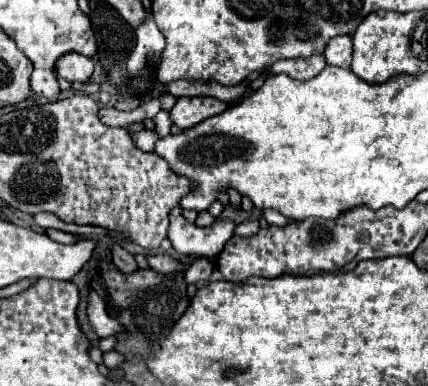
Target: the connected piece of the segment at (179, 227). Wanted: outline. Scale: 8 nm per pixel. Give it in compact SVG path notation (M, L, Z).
M176 205L170 211L168 239L172 247L182 255L216 257L224 249L226 241L234 235L232 221L214 221L210 227L198 227L182 217L182 207Z

